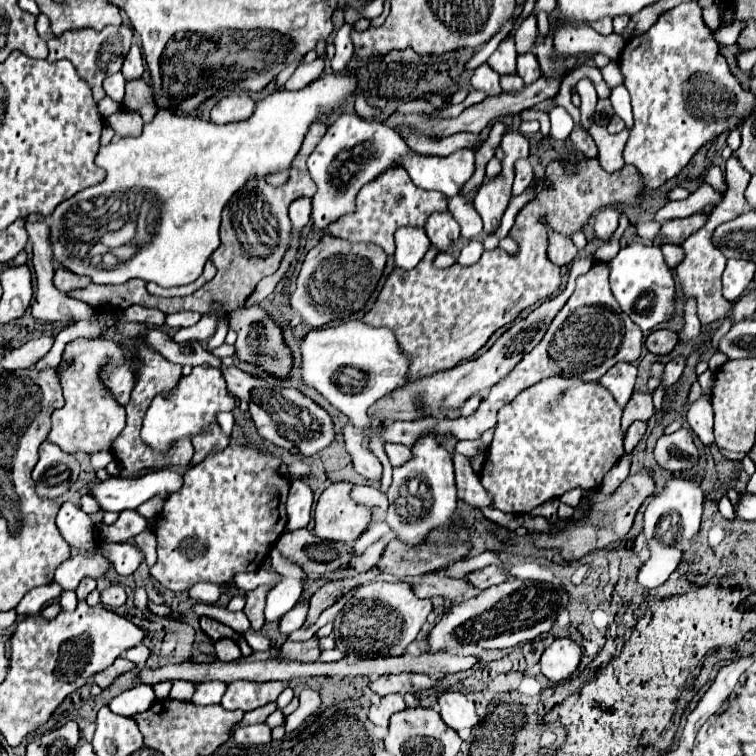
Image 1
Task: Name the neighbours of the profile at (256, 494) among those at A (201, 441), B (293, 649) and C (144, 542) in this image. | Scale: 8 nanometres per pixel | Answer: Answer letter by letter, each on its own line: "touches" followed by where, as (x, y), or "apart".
A: touches (208, 453)
B: apart
C: touches (155, 546)

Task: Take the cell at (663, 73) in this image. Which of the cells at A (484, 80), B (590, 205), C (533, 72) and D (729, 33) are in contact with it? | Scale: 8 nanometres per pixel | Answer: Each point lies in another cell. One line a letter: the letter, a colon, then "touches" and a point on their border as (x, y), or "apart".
A: apart
B: touches (639, 173)
C: apart
D: touches (715, 40)

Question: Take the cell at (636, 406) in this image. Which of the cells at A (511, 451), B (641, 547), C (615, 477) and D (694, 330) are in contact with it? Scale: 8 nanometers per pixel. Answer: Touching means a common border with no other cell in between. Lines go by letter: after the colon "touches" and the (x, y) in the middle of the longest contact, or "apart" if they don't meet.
A: touches (620, 421)
B: apart
C: apart
D: apart

